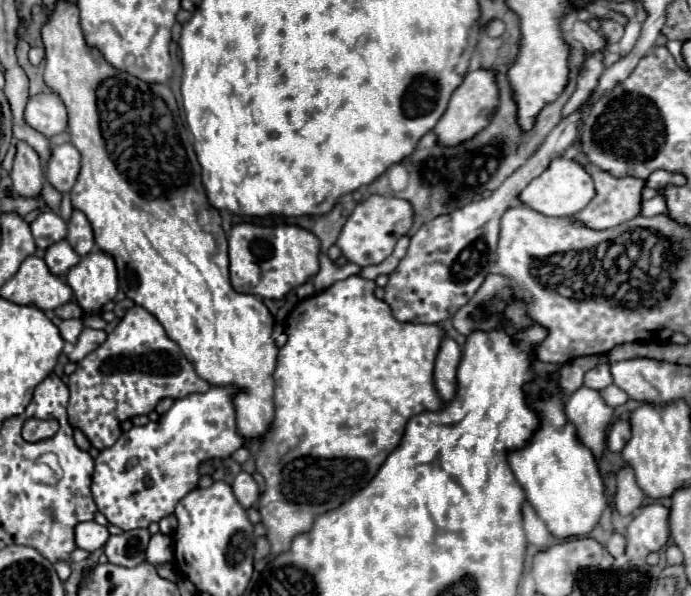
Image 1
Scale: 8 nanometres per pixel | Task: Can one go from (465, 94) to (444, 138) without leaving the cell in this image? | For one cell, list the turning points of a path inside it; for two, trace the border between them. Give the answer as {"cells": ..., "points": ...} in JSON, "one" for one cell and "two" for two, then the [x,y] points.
{"cells":"one","points":[[464,116]]}

